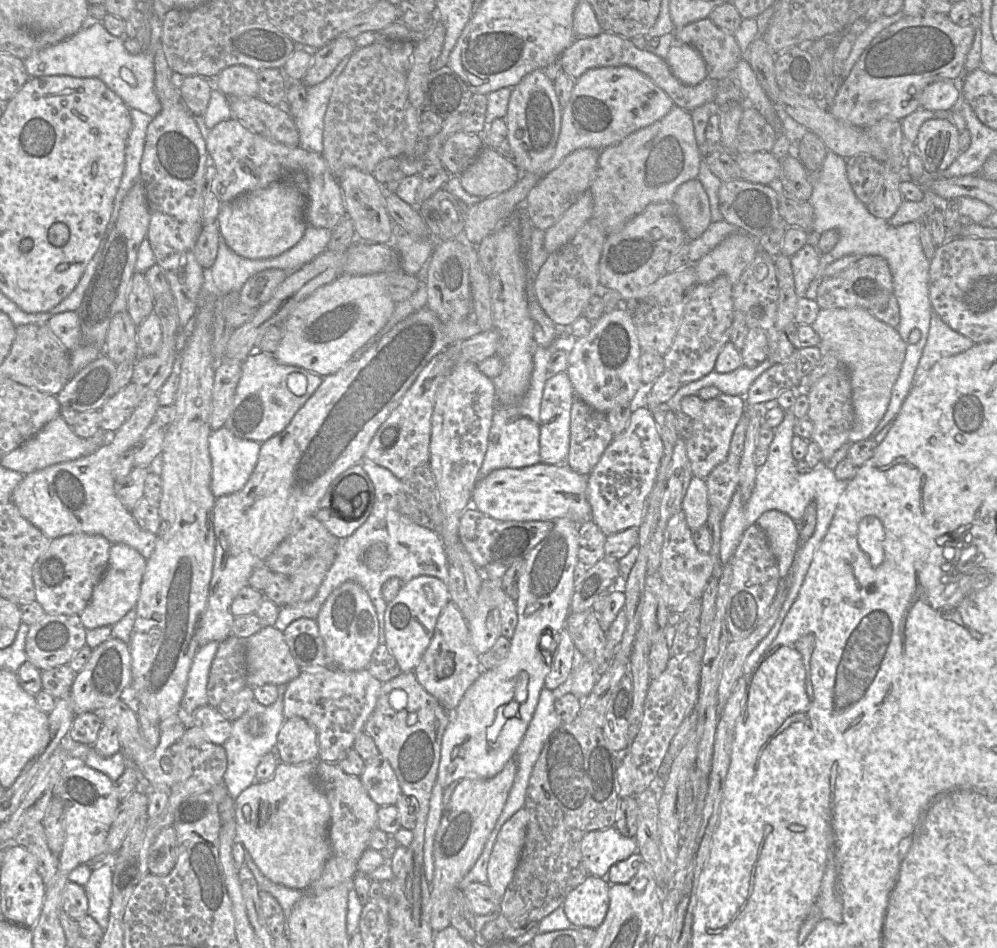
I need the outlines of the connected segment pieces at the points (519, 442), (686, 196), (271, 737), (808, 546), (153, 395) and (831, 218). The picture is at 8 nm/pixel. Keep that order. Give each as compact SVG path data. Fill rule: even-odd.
M556 337L554 342L549 347L535 346L533 351L534 368L531 375L530 387L525 396L514 406L501 407L498 406L492 420L490 429L488 448L478 474L478 481L492 471L501 468L524 468L541 463L540 458L540 408L544 392L545 382L550 375L548 372L548 364L553 352L563 349L569 353L573 346L574 341L567 342L566 337Z
M698 179L681 184L671 203L688 240L698 239L712 223L709 197Z
M280 687L280 693L273 704L264 706L253 700L247 711L232 722L231 735L222 746L227 755L227 769L223 782L234 800L256 782L256 769L262 758L267 753L275 751L278 733L286 720L283 708L284 687Z
M785 411L784 420L776 429L774 429L774 439L768 448L767 461L757 470L756 484L751 497L748 501L743 502L738 486L738 489L735 491L722 520L719 559L721 564L724 565L731 562L745 530L751 525L756 524L758 518L764 512L768 510L778 510L786 513L796 523L800 534L800 531L803 528L802 519L806 507L809 504L816 504L817 510L815 531L810 539L800 545L791 569L786 576L789 577L789 587L779 616L770 632L760 641L745 660L743 665L743 675L748 675L752 671L754 666L758 663L762 655L778 635L786 615L799 595L806 574L812 563L814 553L828 531L839 499L848 484L848 481L837 479L834 470L827 468L825 463L820 463L807 474L801 474L798 472L796 467L797 461L792 455L792 439L795 436L794 425L796 420L797 419L792 411Z
M147 392L129 419L96 451L25 475L14 489L11 502L51 540L76 533L102 535L112 544L123 543L134 548L148 560L156 547L156 535L141 529L132 512L116 496L113 468L118 458L139 441L154 421L159 406L158 392Z
M828 151L820 170L810 174L812 174L813 191L812 195L809 198L809 202L814 209L814 222L812 225L812 231L810 232L822 234L827 230L837 229L840 233L840 238L837 244L828 253L821 254L820 264L818 265L818 275L822 275L823 279L823 270L830 263L846 255L853 254L857 256L878 255L883 257L887 261L893 277L893 295L898 302L900 310L900 322L896 329L902 340L906 344L906 353L900 373L893 386L891 400L889 402L887 410L877 427L870 435L870 439L873 439L874 436L877 435L891 421L893 421L895 416L899 413L899 410L905 398L912 388L914 374L916 372L918 363L920 361L923 349L927 341L930 329L930 319L932 315L932 305L929 297L930 260L928 260L928 258L925 256L922 248L922 243L920 241L919 221L908 222L900 226L893 226L889 223L888 220L872 215L868 211L867 206L857 198L848 181L845 158L837 155L832 151ZM914 329L920 331L921 337L917 343L910 343L909 335Z

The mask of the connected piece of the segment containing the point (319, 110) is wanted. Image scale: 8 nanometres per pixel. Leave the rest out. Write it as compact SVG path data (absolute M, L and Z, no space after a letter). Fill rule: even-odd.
M346 56L333 73L323 82L307 88L307 100L302 112L294 117L299 132L300 147L317 153L323 152L324 117L338 77L350 56Z

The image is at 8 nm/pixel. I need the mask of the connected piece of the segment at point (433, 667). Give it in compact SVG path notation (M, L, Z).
M450 601L442 610L433 638L413 672L421 686L447 711L452 711L484 671L479 656L471 642L468 622L455 603Z

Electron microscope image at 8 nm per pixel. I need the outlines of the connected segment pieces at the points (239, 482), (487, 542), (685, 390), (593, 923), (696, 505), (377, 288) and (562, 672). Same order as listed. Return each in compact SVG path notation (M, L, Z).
M225 426L212 431L208 441L214 497L240 491L256 466L261 443L238 438Z
M469 506L460 518L459 539L478 569L491 563L509 568L518 560L525 560L531 550L550 534L553 526L553 521L500 521Z
M767 358L760 366L754 369L741 366L730 373L712 371L699 380L684 384L671 399L655 408L680 412L682 411L680 402L684 397L690 395L699 396L699 391L708 386L717 387L723 394L745 398L753 382L773 365L774 361Z
M589 875L563 902L569 921L575 926L597 929L608 912L610 885L603 877Z
M693 476L682 501L682 511L692 533L707 525L709 508L706 481Z
M342 274L305 298L281 325L283 337L274 352L276 359L282 364L304 368L323 378L337 372L392 316L396 306L389 296L392 274Z
M564 627L560 631L559 643L552 656L552 666L545 677L544 687L553 691L563 684L569 677L573 668L575 645L569 631Z

